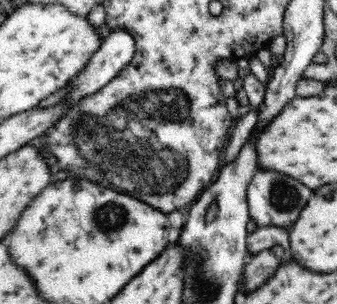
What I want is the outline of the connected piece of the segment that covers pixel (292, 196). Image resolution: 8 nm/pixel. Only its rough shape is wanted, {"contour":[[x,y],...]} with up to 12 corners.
{"contour":[[270,171],[247,191],[258,229],[292,231],[312,191]]}

